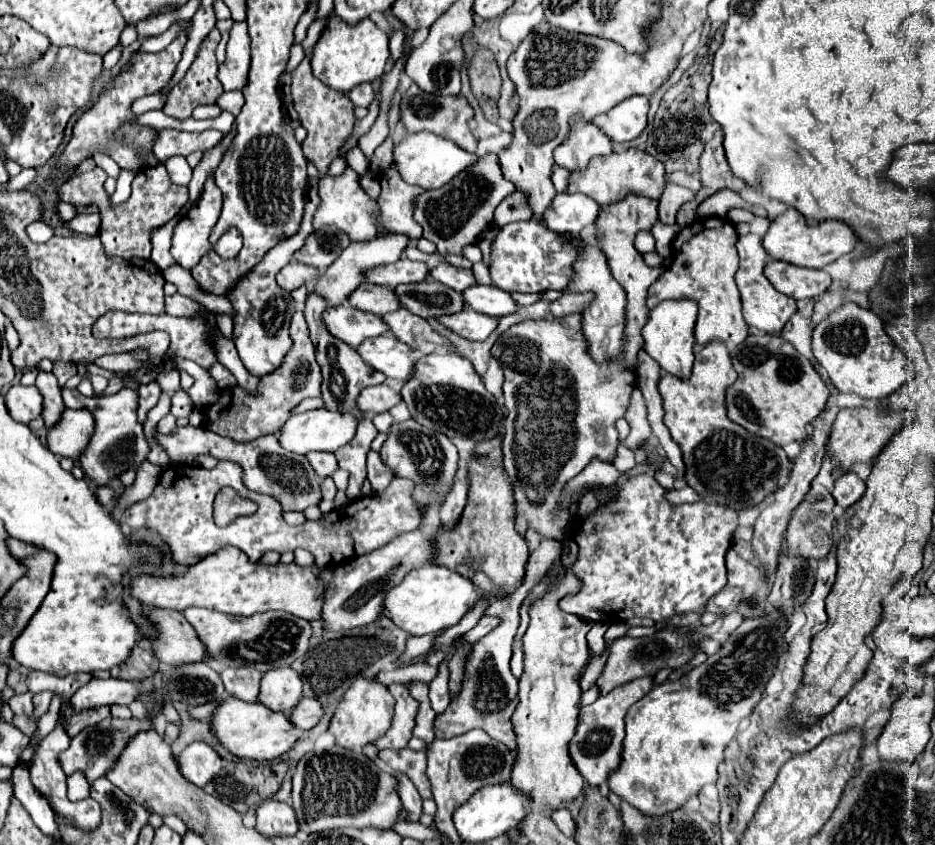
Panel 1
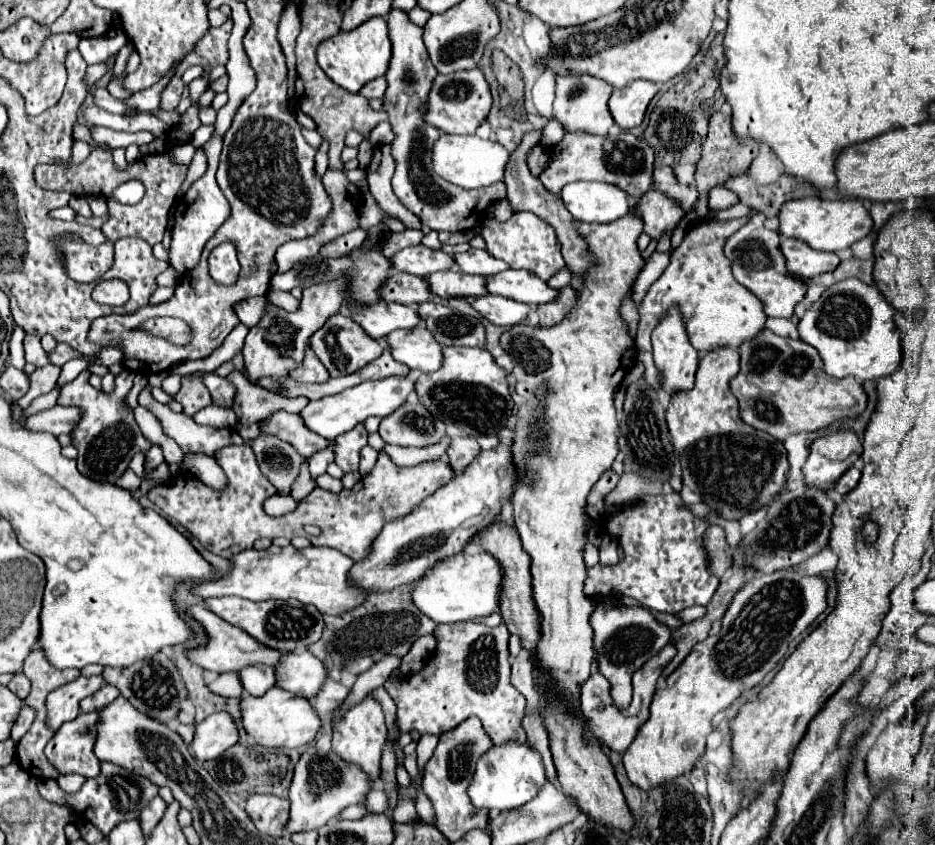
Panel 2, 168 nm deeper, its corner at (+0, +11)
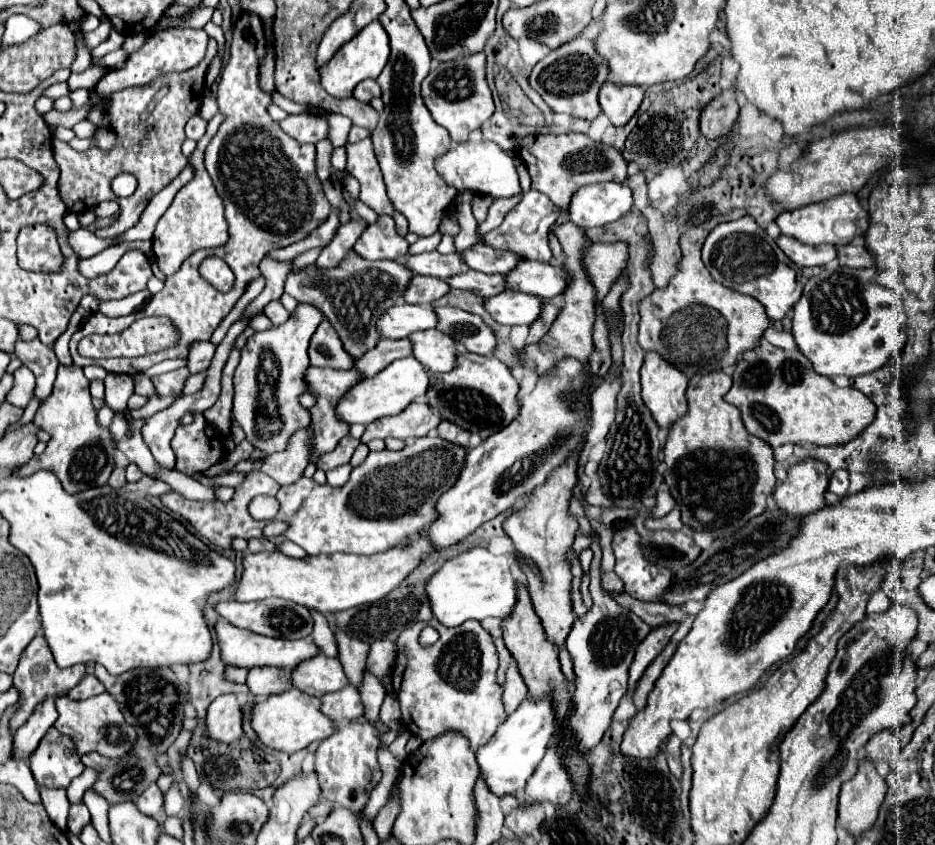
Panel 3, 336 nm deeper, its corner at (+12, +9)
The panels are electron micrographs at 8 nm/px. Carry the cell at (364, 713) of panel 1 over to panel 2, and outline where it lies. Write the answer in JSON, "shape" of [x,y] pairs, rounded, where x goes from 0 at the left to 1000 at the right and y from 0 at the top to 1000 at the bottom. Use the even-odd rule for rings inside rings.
{"shape":[[[391,824],[385,833],[374,838],[364,854],[357,857],[355,869],[357,869],[355,871],[355,888],[361,895],[366,895],[368,902],[385,907],[394,916],[396,925],[404,923],[404,918],[406,918],[406,892],[409,892],[409,883],[411,883],[413,871],[415,871],[415,862],[411,857],[411,843],[409,843],[406,833],[402,833],[402,828]]]}

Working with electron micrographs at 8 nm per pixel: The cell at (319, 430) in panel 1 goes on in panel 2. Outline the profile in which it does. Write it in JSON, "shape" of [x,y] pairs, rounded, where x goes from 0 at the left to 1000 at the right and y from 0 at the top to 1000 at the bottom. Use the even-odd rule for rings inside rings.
{"shape":[[[441,443],[436,445],[415,445],[411,450],[402,450],[402,452],[387,452],[385,457],[379,457],[379,459],[372,459],[364,466],[357,466],[357,469],[349,469],[349,471],[342,471],[342,473],[334,473],[325,485],[323,485],[323,495],[327,499],[329,507],[334,507],[338,514],[351,518],[351,521],[357,521],[359,516],[376,509],[381,502],[389,499],[391,495],[396,492],[404,492],[404,495],[411,495],[415,490],[419,490],[424,483],[428,483],[436,466],[443,464],[443,454],[445,454],[445,447]]]}

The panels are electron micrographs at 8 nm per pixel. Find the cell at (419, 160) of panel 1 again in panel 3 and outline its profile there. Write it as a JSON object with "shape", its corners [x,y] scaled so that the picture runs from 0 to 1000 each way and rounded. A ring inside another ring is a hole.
{"shape":[[[494,168],[488,175],[479,178],[477,182],[466,187],[466,204],[471,211],[492,225],[492,227],[507,227],[507,230],[520,230],[526,234],[541,234],[558,230],[554,218],[554,206],[550,189],[528,168]]]}

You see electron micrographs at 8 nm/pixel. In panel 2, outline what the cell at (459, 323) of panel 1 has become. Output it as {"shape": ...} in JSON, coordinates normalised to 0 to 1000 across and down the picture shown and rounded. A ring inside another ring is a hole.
{"shape":[[[516,350],[516,353],[507,353],[505,362],[520,374],[526,383],[533,386],[550,386],[563,379],[567,362],[565,360],[556,360],[552,355],[543,355],[539,350]]]}

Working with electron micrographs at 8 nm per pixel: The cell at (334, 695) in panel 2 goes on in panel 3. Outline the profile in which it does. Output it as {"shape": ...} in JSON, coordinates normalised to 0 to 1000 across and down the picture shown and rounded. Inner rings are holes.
{"shape":[[[368,812],[355,821],[342,826],[342,843],[361,857],[376,854],[387,847],[389,836],[385,831],[385,819],[379,812]]]}

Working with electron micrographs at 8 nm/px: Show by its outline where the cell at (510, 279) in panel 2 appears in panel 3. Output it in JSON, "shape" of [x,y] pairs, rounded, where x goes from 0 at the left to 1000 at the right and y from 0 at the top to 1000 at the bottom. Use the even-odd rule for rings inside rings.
{"shape":[[[556,308],[554,315],[539,327],[541,343],[569,348],[580,355],[588,355],[601,348],[607,331],[610,329],[601,315],[590,315],[582,310],[560,310],[560,308]]]}

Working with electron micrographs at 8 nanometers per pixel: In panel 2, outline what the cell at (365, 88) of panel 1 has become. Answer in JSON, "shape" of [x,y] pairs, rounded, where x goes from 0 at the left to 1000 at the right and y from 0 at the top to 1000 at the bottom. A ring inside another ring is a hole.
{"shape":[[[406,92],[406,95],[396,95],[394,99],[389,99],[389,104],[385,107],[387,114],[391,114],[394,118],[396,116],[409,116],[413,109],[413,95]]]}

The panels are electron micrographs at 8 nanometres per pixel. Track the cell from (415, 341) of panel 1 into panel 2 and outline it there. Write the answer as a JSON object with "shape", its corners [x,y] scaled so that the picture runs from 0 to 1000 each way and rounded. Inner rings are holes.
{"shape":[[[466,357],[447,360],[447,372],[473,409],[520,412],[520,391],[513,376],[496,374]]]}

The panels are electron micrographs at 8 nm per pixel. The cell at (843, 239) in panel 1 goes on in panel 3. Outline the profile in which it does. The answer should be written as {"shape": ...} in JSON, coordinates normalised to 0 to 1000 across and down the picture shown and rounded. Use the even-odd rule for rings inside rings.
{"shape":[[[901,230],[877,241],[864,241],[860,246],[841,249],[830,258],[836,277],[856,284],[858,289],[877,291],[877,289],[904,290],[917,279],[922,279],[928,270],[928,251],[920,244],[913,230]]]}

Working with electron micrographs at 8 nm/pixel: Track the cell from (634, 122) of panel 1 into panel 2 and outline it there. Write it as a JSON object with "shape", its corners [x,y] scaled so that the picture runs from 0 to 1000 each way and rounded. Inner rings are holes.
{"shape":[[[680,95],[670,104],[657,107],[650,125],[659,147],[665,154],[684,149],[684,144],[689,142],[689,133],[702,109],[704,109],[704,102],[699,97],[689,97],[689,95]]]}

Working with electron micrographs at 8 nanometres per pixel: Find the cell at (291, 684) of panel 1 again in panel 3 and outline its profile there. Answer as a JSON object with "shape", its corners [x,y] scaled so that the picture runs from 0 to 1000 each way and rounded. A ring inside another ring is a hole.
{"shape":[[[338,774],[336,779],[329,779],[329,783],[321,783],[321,788],[312,793],[312,812],[340,826],[351,819],[364,817],[370,809],[372,802],[361,779]]]}

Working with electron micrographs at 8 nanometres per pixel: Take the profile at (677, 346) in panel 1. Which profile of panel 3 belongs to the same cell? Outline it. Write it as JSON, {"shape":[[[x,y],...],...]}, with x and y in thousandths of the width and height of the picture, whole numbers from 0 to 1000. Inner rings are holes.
{"shape":[[[691,417],[684,445],[687,445],[687,471],[689,471],[691,480],[695,483],[704,504],[714,507],[723,495],[727,495],[732,490],[732,485],[736,485],[734,469],[732,469],[736,447],[727,438],[723,438],[723,433],[712,428],[704,417]]]}

